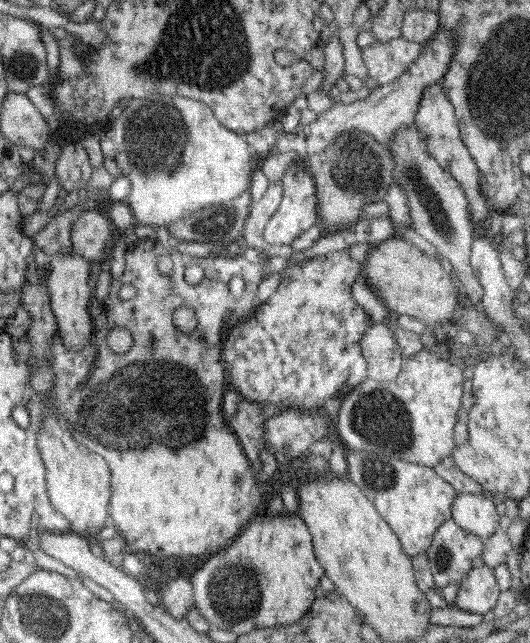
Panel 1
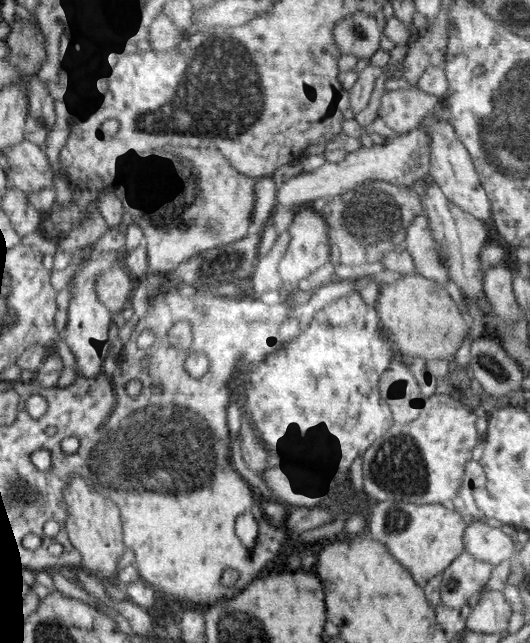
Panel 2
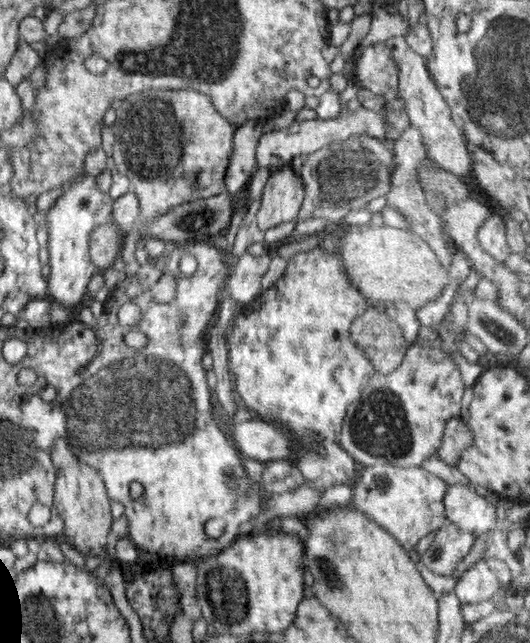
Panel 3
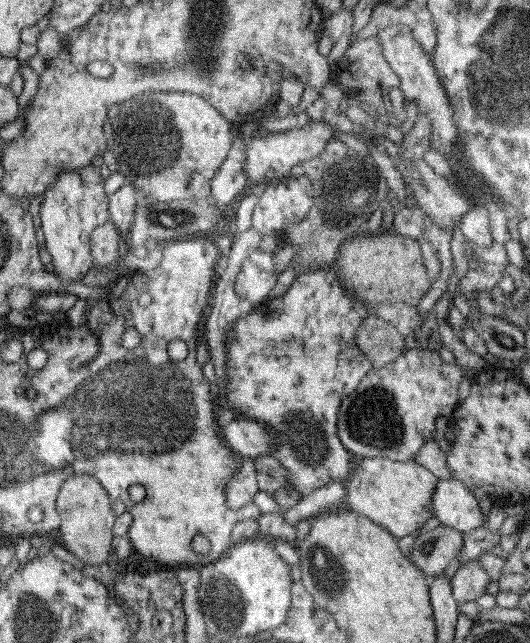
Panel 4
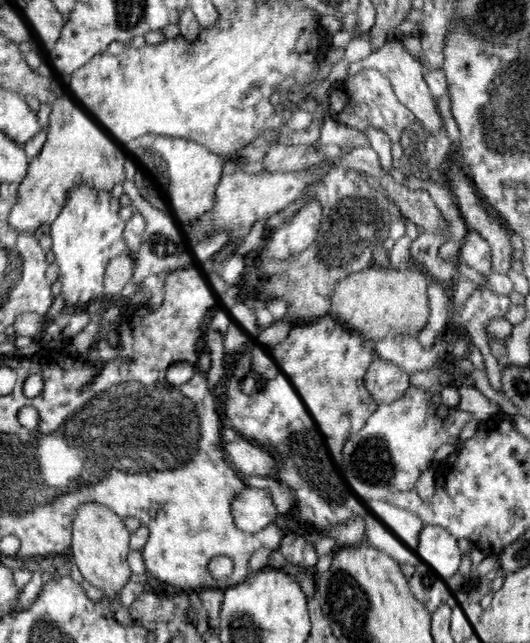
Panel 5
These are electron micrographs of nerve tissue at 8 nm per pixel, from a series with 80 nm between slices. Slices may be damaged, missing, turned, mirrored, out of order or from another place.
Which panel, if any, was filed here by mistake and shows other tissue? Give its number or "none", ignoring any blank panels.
none

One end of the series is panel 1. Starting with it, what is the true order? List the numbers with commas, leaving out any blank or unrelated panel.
1, 2, 3, 4, 5

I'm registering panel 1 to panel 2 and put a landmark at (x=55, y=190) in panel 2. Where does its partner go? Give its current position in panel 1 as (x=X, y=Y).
(x=37, y=137)

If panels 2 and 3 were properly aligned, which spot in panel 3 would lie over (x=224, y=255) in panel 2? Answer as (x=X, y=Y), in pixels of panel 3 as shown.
(x=212, y=211)

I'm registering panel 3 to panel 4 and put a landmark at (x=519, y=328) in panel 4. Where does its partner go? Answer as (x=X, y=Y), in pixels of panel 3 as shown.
(x=527, y=327)

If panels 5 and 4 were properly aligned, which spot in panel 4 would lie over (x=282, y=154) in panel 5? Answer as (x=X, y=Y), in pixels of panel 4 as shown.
(x=275, y=118)

